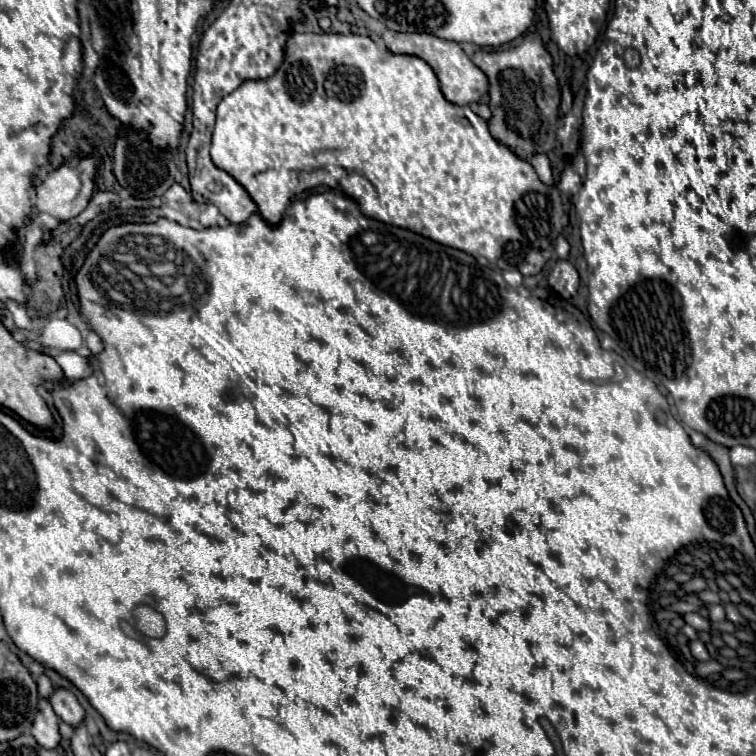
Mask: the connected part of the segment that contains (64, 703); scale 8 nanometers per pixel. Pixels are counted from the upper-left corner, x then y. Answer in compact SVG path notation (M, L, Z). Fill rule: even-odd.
M65 688L55 690L55 694L53 694L53 698L51 698L51 706L53 706L53 710L57 712L57 716L59 716L65 724L69 724L71 728L81 726L83 720L85 720L85 710L83 710L81 704L77 702L77 698L75 698L69 690L65 690Z

